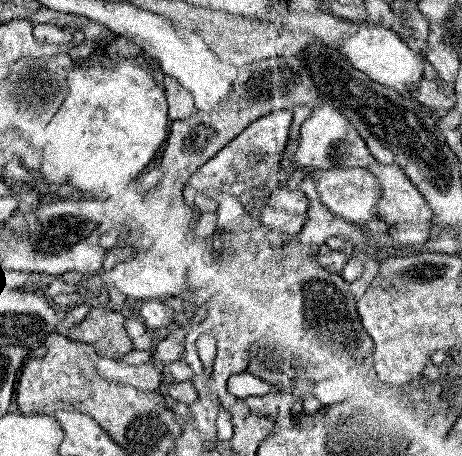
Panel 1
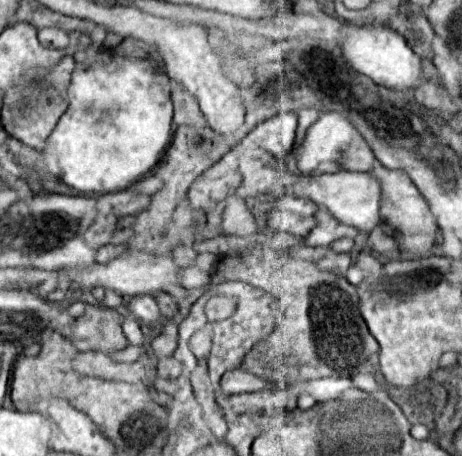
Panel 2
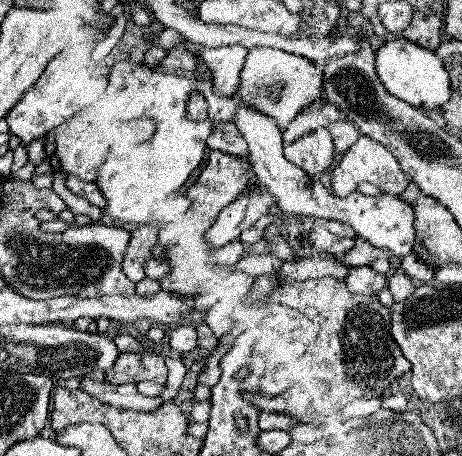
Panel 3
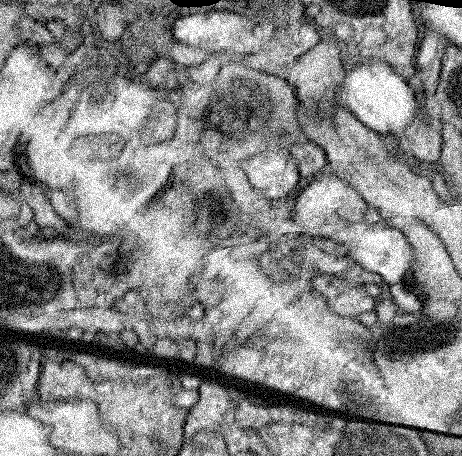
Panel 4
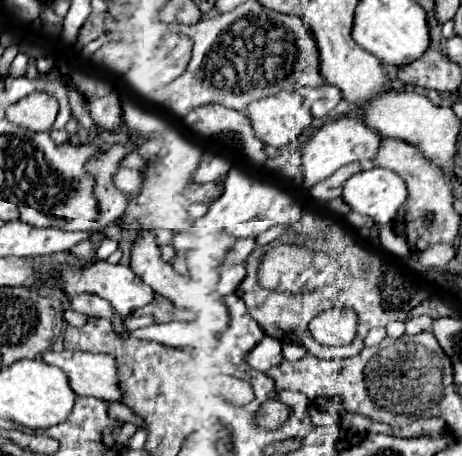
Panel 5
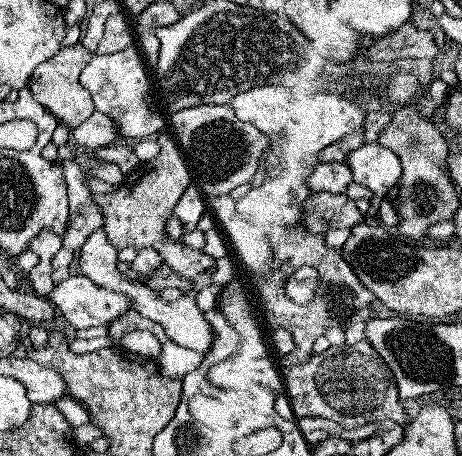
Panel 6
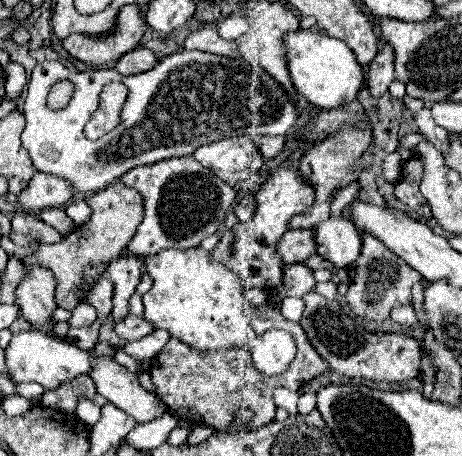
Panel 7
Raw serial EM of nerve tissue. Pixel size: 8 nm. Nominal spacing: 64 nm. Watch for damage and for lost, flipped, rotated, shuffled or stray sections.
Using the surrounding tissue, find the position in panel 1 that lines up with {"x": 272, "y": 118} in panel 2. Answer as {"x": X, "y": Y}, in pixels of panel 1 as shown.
{"x": 266, "y": 114}

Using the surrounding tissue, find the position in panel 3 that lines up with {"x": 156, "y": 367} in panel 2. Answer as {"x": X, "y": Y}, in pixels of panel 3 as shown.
{"x": 197, "y": 401}

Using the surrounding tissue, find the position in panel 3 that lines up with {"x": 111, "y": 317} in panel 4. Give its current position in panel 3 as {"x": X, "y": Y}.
{"x": 123, "y": 306}

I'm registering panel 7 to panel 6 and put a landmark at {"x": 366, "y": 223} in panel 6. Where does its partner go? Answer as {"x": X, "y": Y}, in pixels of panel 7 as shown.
{"x": 325, "y": 295}

